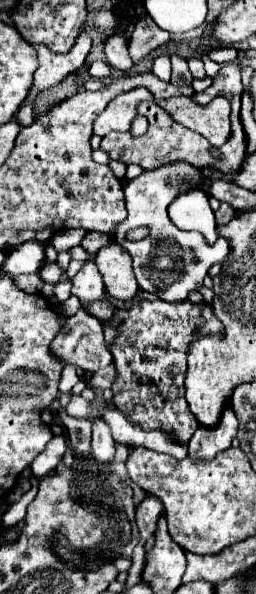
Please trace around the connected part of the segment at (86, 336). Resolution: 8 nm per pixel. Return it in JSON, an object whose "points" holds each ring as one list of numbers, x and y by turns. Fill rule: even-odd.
{"points":[[81,308,67,324,67,334,57,334,51,350,63,358,65,364,75,364,85,372,97,372,113,362,103,346,103,322]]}

